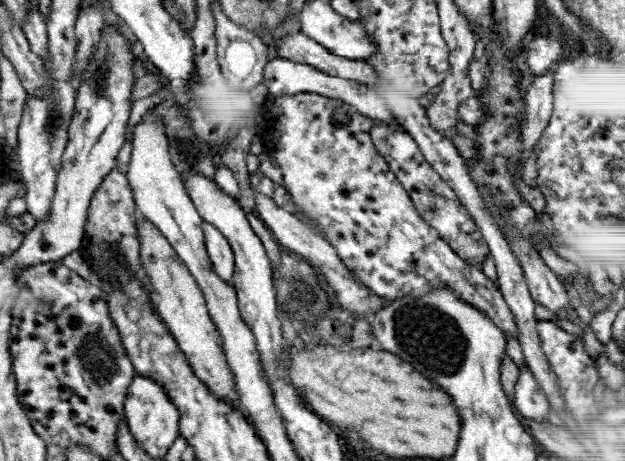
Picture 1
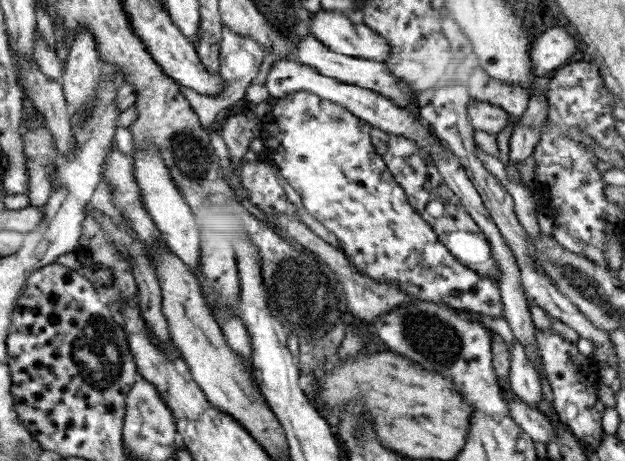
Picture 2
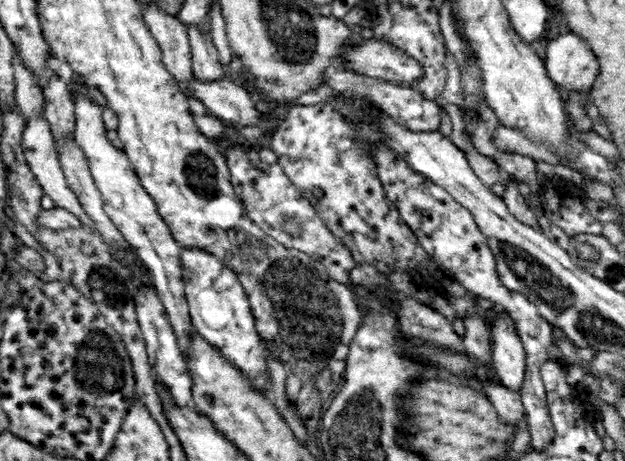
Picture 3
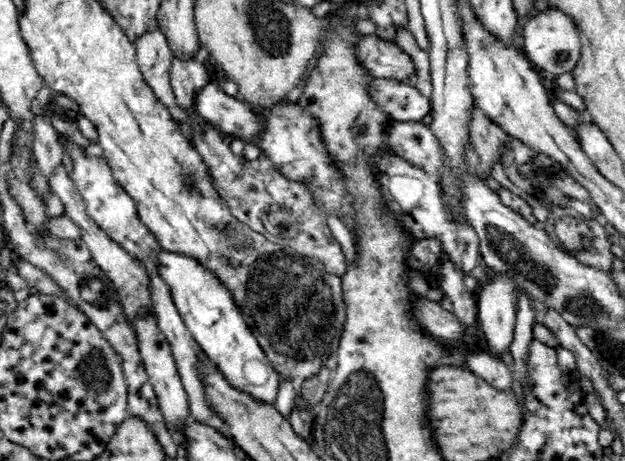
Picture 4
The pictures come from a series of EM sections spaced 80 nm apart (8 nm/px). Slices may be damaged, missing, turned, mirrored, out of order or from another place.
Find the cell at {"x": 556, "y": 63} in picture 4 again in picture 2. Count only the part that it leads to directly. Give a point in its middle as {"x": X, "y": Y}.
{"x": 555, "y": 47}

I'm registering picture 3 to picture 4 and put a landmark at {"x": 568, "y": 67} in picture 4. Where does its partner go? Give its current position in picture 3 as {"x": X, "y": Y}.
{"x": 589, "y": 87}

